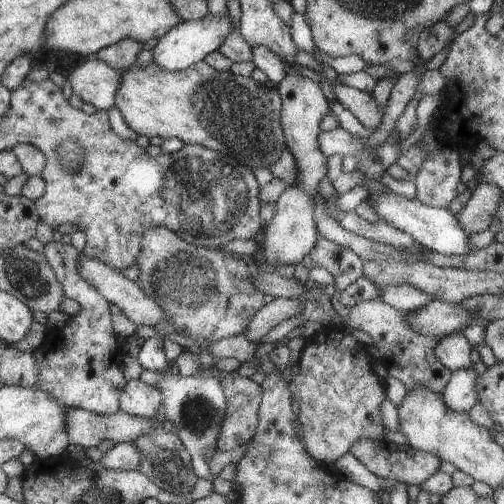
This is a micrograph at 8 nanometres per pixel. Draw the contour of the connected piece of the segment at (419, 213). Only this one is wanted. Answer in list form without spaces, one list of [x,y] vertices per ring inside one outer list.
[[[374,186],[370,187],[370,194],[367,198],[370,200],[370,207],[374,208],[378,215],[378,221],[388,222],[394,228],[410,234],[414,240],[418,240],[424,248],[445,255],[469,255],[472,252],[470,246],[470,235],[458,222],[458,216],[446,207],[431,207],[422,204],[417,198],[404,198],[394,194],[390,188],[386,188],[378,194]]]

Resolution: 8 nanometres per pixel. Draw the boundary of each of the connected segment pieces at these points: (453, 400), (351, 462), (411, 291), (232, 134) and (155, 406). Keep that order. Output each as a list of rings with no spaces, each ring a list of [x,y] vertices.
[[[460,369],[453,372],[452,378],[441,394],[448,410],[469,412],[478,402],[478,392],[476,392],[478,375],[474,369]]]
[[[350,452],[341,456],[334,463],[334,467],[337,472],[342,474],[344,478],[350,480],[350,482],[359,484],[360,486],[377,493],[380,492],[380,490],[384,490],[384,492],[390,494],[390,490],[392,490],[392,486],[395,484],[395,481],[393,480],[384,480],[384,478],[374,476],[374,474],[372,474],[362,462],[358,462]]]
[[[388,284],[381,288],[382,294],[380,294],[380,299],[384,304],[396,308],[401,313],[416,312],[420,308],[424,308],[426,304],[432,302],[433,297],[428,296],[420,288],[412,286],[412,284]]]
[[[204,61],[194,63],[192,66],[188,66],[188,68],[181,71],[172,70],[172,72],[170,72],[170,70],[160,68],[156,62],[152,62],[145,66],[134,65],[134,68],[128,68],[128,70],[122,71],[121,73],[122,80],[120,80],[120,86],[118,86],[114,104],[115,107],[120,110],[126,124],[139,135],[144,134],[144,136],[147,136],[149,139],[152,136],[160,136],[160,138],[164,138],[164,140],[178,138],[178,140],[182,140],[185,144],[200,145],[210,150],[231,155],[234,158],[234,161],[248,165],[251,169],[256,167],[270,169],[271,166],[274,166],[274,162],[280,158],[280,154],[287,148],[284,134],[282,134],[282,125],[280,124],[282,116],[282,99],[277,87],[268,89],[266,88],[266,85],[259,84],[251,77],[236,76],[231,70],[224,72],[217,71],[211,66],[208,66]]]
[[[140,379],[127,382],[119,401],[120,411],[138,418],[153,418],[163,406],[160,389],[148,386]]]

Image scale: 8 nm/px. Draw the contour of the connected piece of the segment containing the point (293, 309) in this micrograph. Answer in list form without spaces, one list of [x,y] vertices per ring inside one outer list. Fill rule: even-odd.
[[[276,297],[254,314],[254,318],[250,320],[244,336],[250,342],[259,344],[274,326],[277,326],[284,320],[302,314],[304,309],[302,300]]]

